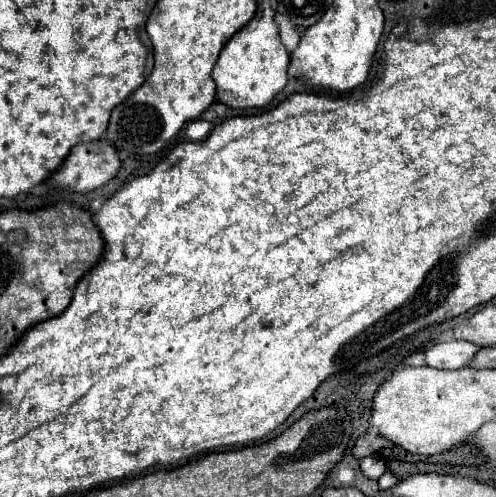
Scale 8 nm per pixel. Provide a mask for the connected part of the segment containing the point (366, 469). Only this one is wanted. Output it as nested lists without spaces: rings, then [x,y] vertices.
[[[368,456],[368,458],[362,458],[360,460],[360,470],[366,478],[372,478],[372,480],[378,480],[380,474],[386,470],[384,468],[384,460],[380,456]]]

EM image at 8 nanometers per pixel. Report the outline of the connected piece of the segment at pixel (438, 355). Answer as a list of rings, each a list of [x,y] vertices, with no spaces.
[[[466,340],[438,342],[424,350],[424,364],[432,366],[432,368],[444,368],[444,370],[462,368],[472,360],[472,356],[478,350],[480,350],[478,346],[474,346],[472,342],[466,342]]]

